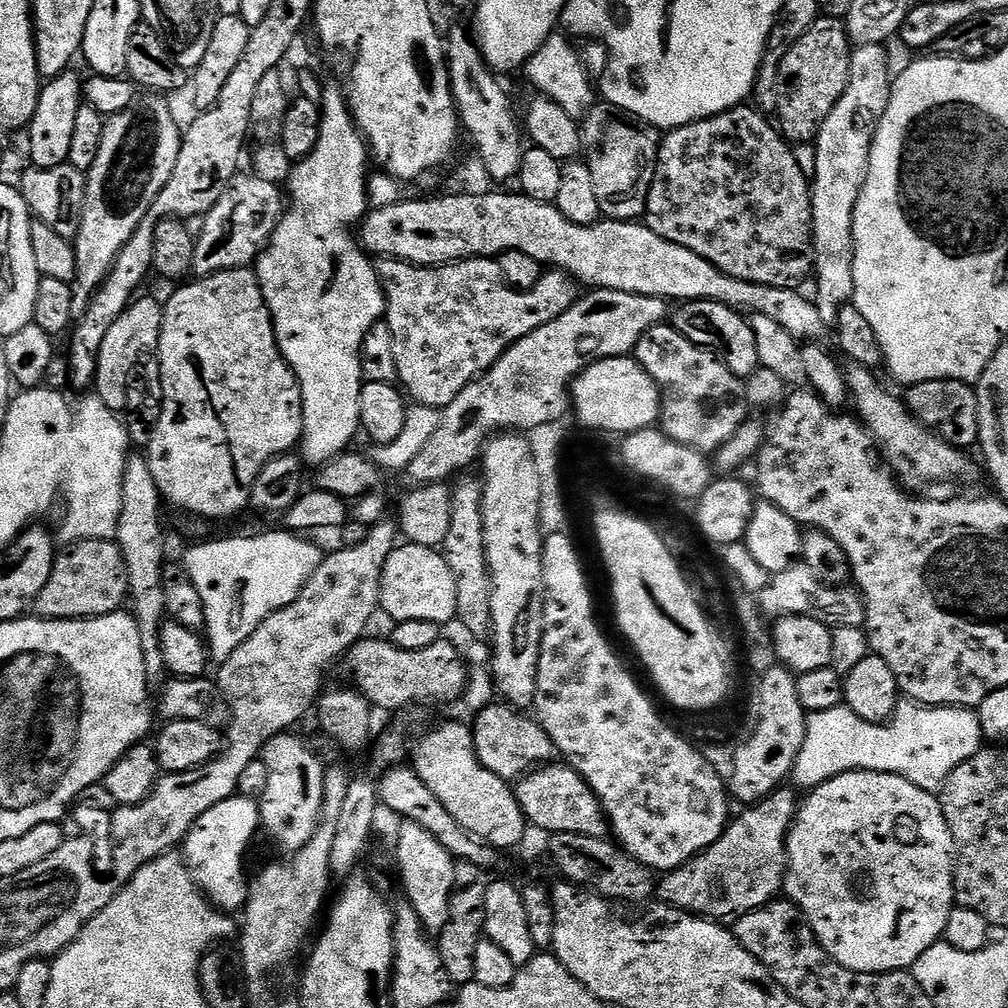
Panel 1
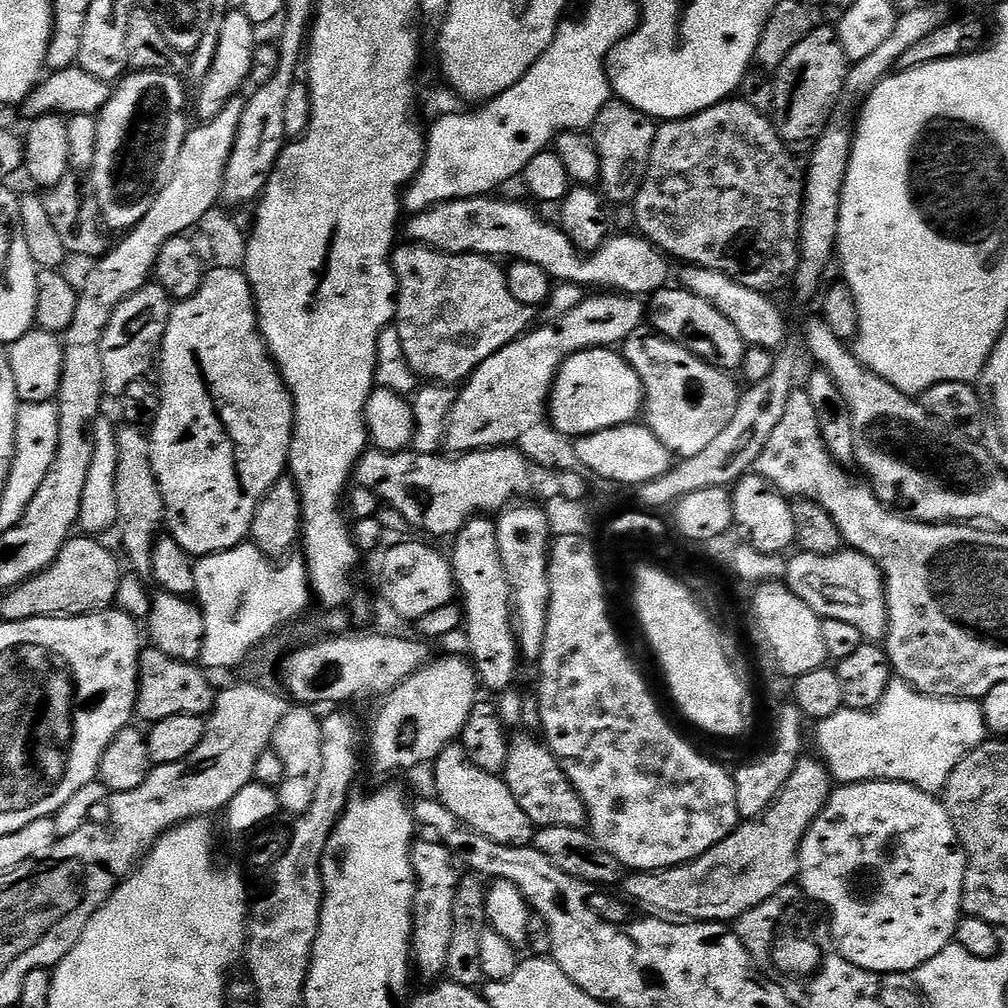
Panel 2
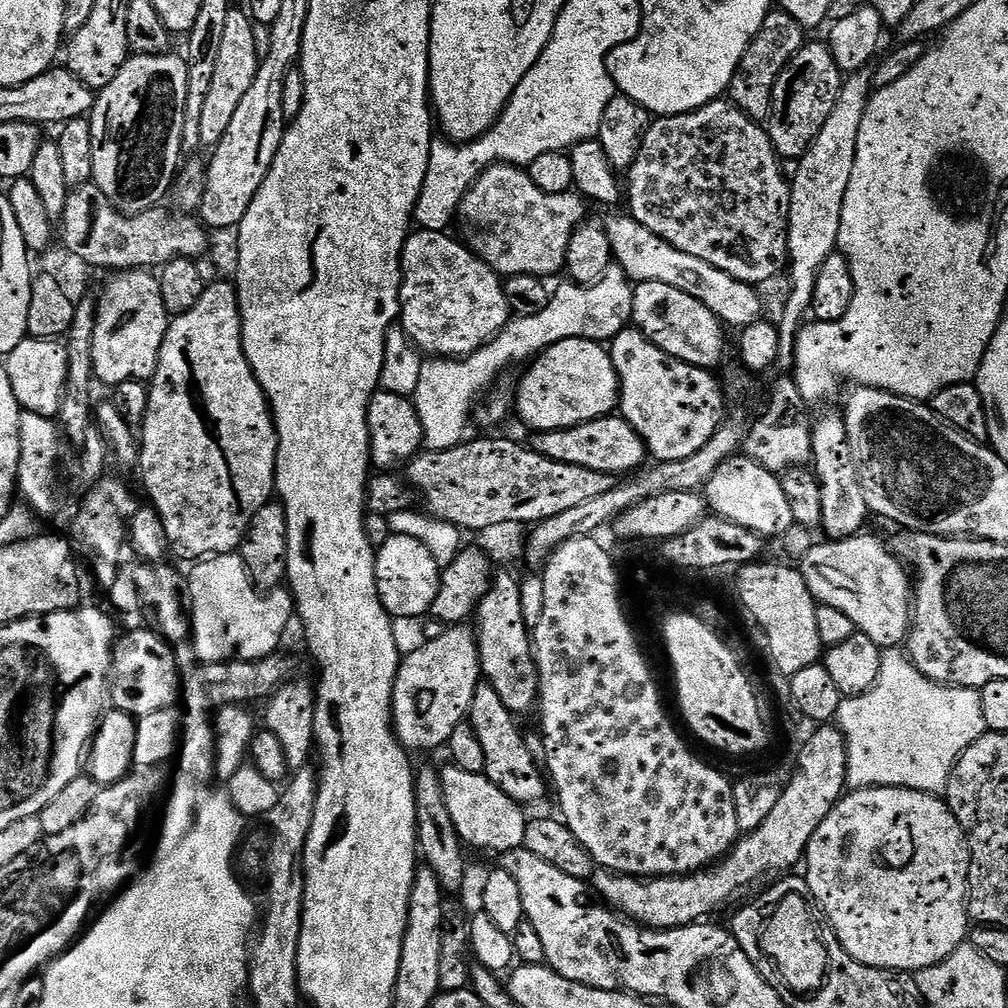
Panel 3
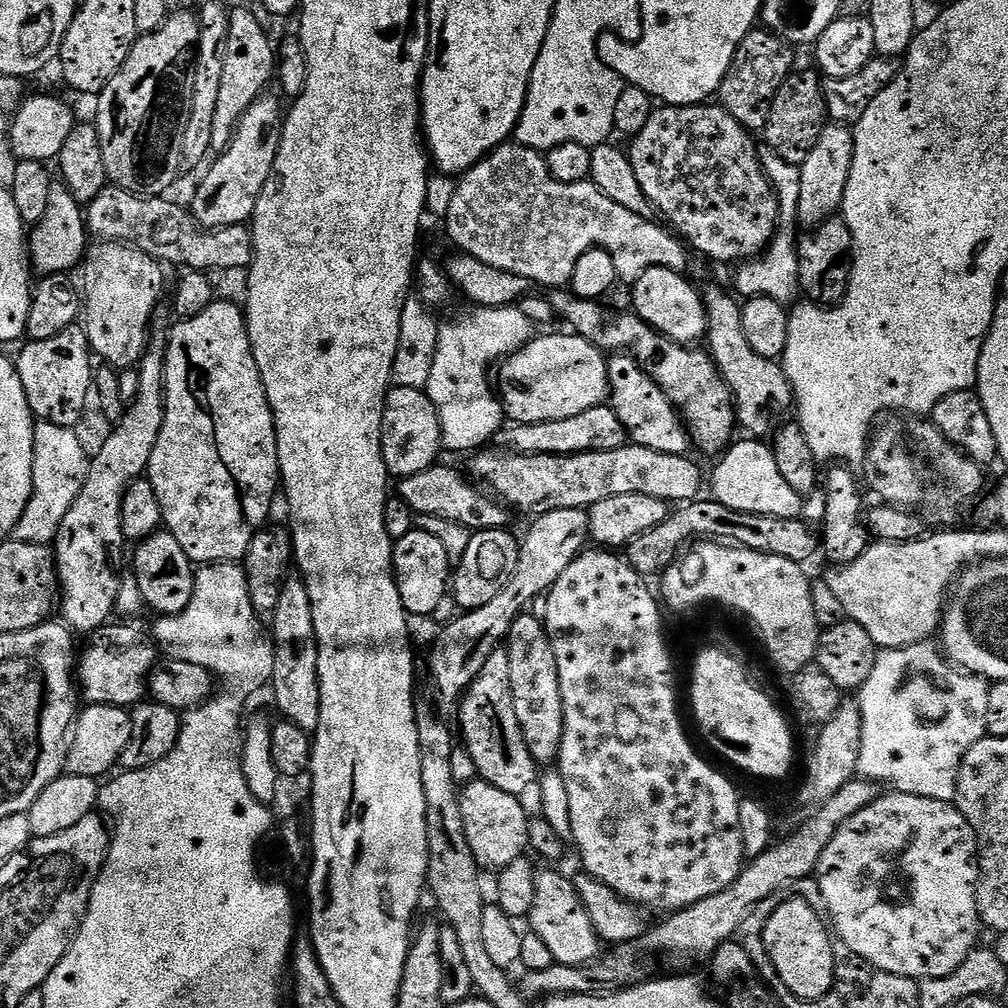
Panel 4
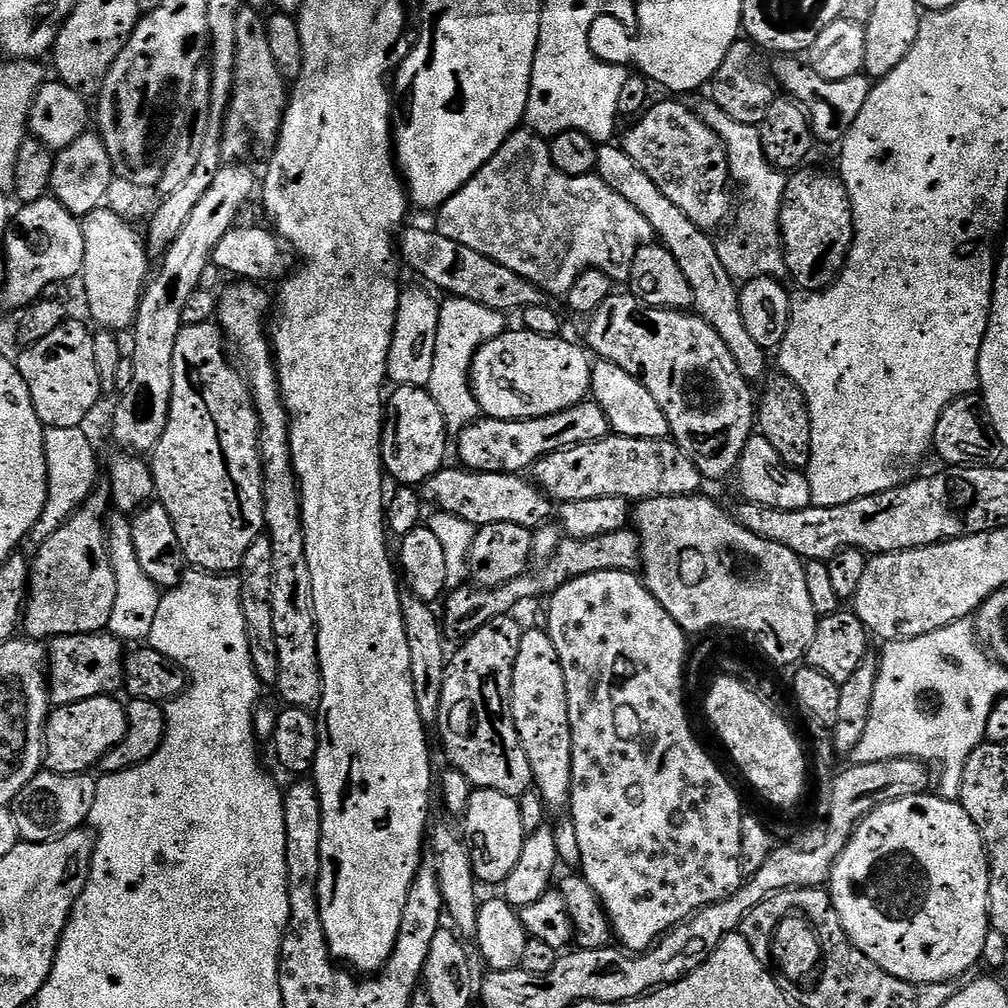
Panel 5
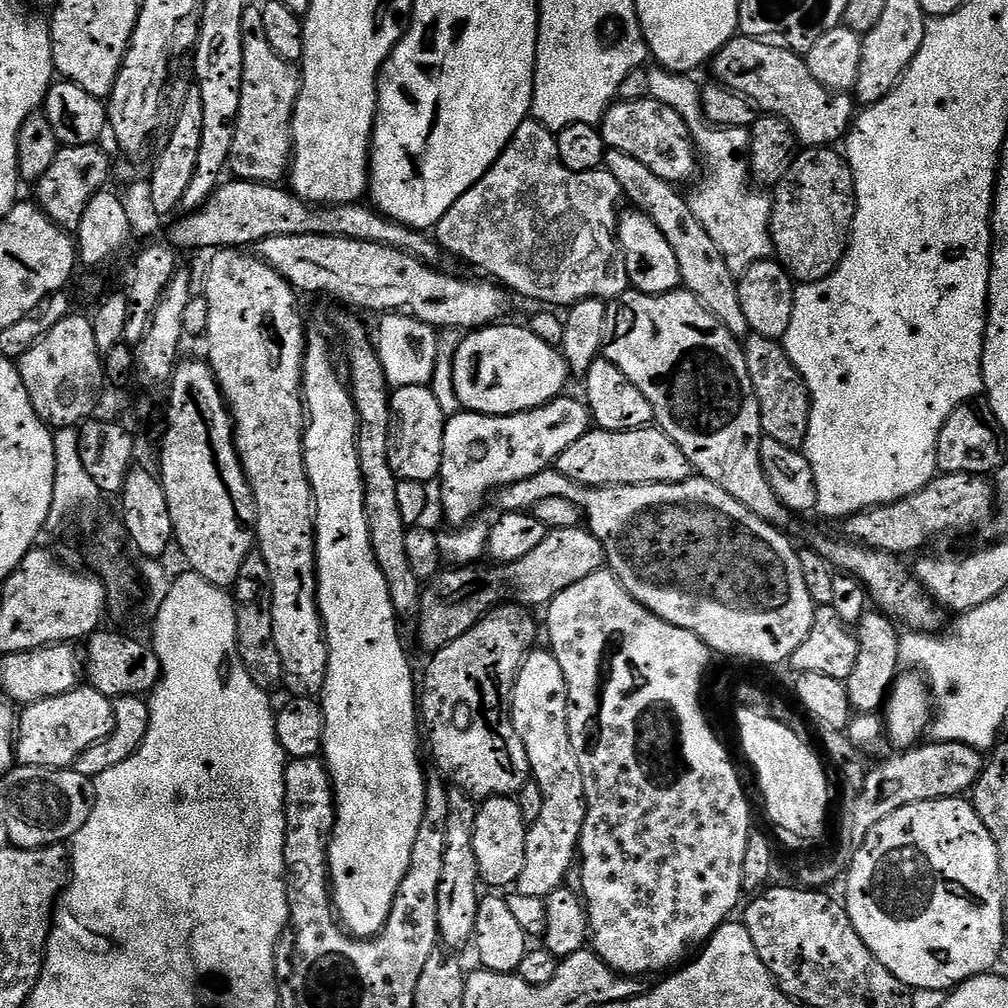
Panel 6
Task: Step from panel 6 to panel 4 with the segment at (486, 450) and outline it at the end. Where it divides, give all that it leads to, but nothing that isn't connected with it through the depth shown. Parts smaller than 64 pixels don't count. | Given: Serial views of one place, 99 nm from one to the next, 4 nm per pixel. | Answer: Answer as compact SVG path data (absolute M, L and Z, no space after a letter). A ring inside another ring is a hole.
M607 403L594 410L574 414L574 418L562 418L558 422L518 424L503 429L504 444L516 454L525 456L573 456L579 452L618 450L626 443L626 433L618 414Z

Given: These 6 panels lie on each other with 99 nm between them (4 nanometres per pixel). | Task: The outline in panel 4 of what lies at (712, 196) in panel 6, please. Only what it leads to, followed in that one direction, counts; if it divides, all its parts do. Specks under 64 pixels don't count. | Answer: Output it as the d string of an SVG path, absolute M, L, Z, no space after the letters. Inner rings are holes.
M764 146L759 149L760 165L776 189L776 199L780 201L780 218L776 235L771 244L759 256L745 260L735 269L732 284L735 295L740 298L772 298L774 302L792 306L801 299L800 254L798 251L798 194L800 193L800 170L797 165L786 162Z

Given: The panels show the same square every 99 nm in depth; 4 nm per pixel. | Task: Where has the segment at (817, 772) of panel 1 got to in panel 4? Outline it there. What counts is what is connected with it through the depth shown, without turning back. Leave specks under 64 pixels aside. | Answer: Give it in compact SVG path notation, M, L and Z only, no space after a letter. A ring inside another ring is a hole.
M935 643L911 644L905 648L877 651L874 670L858 690L862 714L862 750L859 775L875 780L896 792L931 800L956 799L956 775L965 754L974 742L984 739L986 706L990 706L990 684L983 676L974 676L953 666Z

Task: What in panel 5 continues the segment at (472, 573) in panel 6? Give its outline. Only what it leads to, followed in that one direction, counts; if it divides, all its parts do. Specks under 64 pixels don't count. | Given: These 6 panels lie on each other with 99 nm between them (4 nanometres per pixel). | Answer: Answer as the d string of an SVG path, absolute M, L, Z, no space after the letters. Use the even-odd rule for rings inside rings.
M625 530L614 534L602 534L598 538L585 540L561 539L558 550L554 556L540 569L529 570L523 576L514 578L497 588L481 588L479 586L461 586L451 589L443 601L442 627L449 637L460 636L467 638L473 636L486 622L495 616L507 616L519 604L532 600L535 596L551 594L566 586L574 578L582 578L586 574L599 572L636 572L640 568L640 538L635 531Z

